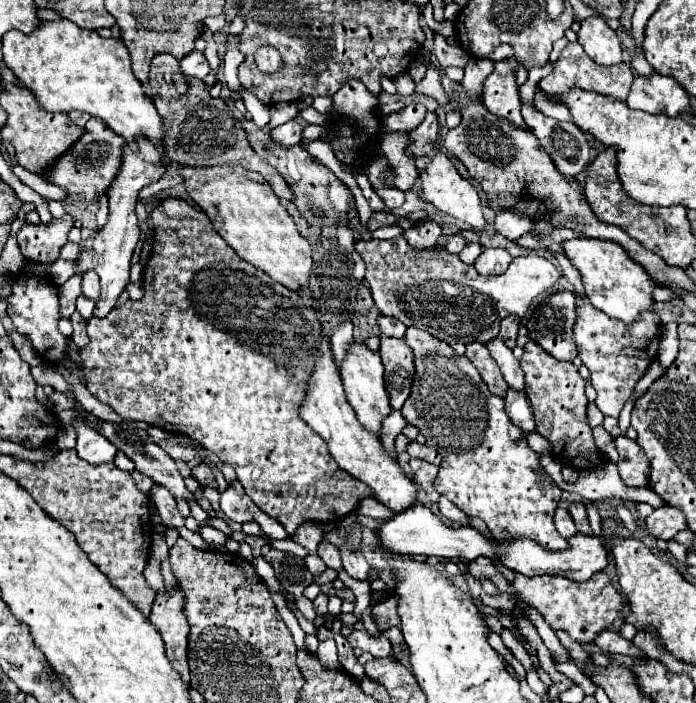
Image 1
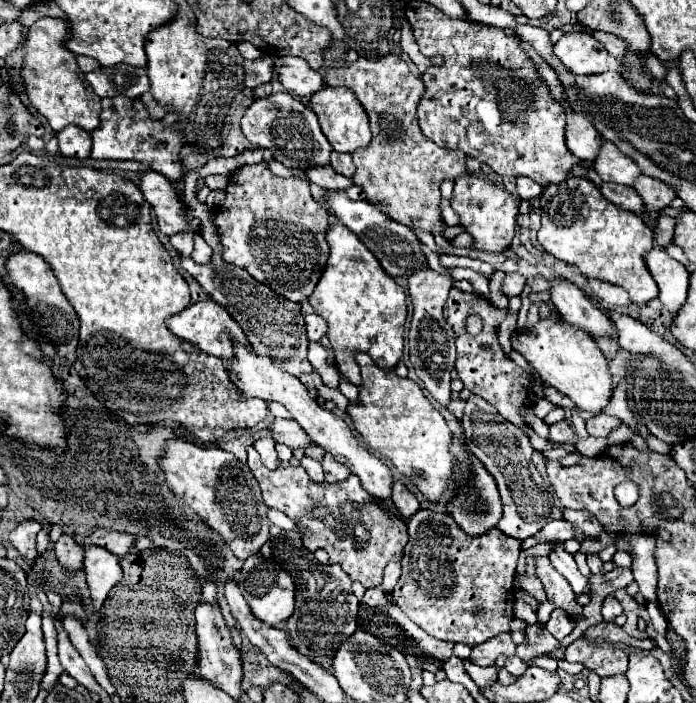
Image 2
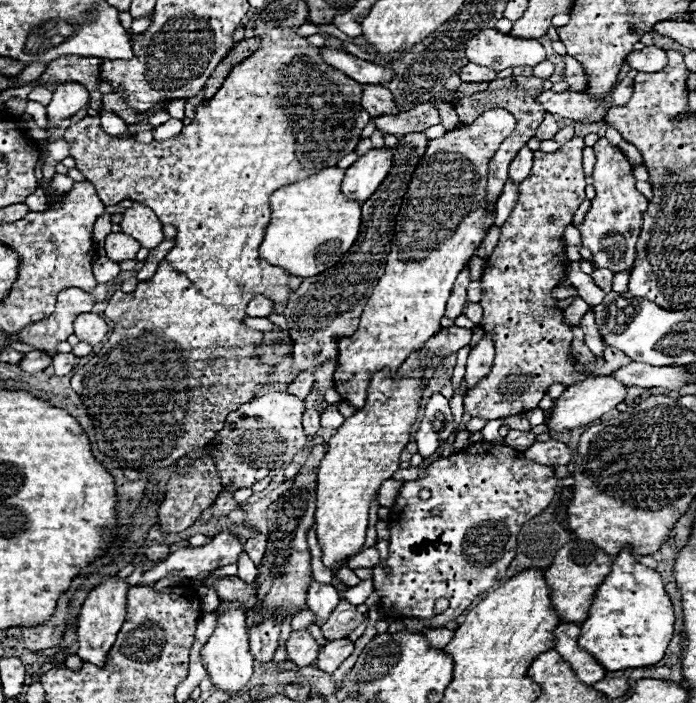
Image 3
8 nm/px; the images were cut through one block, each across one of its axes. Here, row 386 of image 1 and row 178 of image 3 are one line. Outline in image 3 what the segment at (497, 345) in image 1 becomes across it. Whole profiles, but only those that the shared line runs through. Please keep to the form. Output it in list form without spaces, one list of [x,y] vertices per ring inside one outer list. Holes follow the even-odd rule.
[[[524,146],[516,158],[510,162],[510,180],[512,182],[522,182],[532,168],[532,150],[528,146]]]

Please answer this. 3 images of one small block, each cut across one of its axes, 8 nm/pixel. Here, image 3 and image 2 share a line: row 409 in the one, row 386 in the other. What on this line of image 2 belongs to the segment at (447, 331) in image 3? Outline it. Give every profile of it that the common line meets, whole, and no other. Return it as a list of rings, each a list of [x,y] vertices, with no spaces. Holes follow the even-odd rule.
[[[364,352],[356,354],[356,362],[362,370],[360,402],[348,406],[356,430],[362,434],[364,442],[388,458],[392,466],[424,494],[424,498],[440,502],[448,484],[456,480],[456,462],[450,452],[454,438],[448,422],[410,378],[400,378],[392,370],[380,370]]]

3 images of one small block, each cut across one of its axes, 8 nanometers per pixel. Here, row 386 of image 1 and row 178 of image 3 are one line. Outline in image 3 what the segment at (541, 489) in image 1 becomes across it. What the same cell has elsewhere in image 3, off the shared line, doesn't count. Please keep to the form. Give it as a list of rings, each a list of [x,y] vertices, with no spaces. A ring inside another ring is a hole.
[[[488,110],[480,114],[472,124],[456,126],[454,130],[446,132],[442,138],[430,140],[428,148],[418,162],[414,176],[408,184],[404,194],[400,212],[396,216],[394,240],[392,250],[388,254],[384,276],[372,290],[372,296],[360,316],[358,330],[342,338],[338,342],[338,366],[334,372],[334,388],[342,396],[342,400],[350,402],[356,408],[364,406],[364,398],[370,386],[370,378],[388,366],[392,372],[412,354],[418,352],[420,346],[432,338],[440,330],[440,318],[444,316],[446,300],[452,292],[452,286],[458,278],[458,272],[468,264],[468,260],[476,254],[478,246],[486,238],[488,228],[494,224],[494,208],[488,208],[486,200],[486,186],[488,186],[488,164],[490,156],[500,148],[502,140],[510,136],[514,130],[516,120],[506,110]]]

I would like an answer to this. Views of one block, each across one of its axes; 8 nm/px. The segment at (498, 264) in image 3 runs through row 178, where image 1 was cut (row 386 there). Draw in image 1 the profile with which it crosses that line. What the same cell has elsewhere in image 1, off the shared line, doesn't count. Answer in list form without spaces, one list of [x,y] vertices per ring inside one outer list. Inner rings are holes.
[[[528,340],[524,346],[524,354],[520,358],[520,368],[524,370],[526,380],[526,396],[532,404],[536,432],[544,436],[552,444],[552,458],[562,466],[572,466],[576,470],[592,470],[606,462],[604,454],[596,448],[592,438],[592,428],[586,418],[588,398],[584,394],[584,380],[578,374],[578,368],[572,362],[560,362],[552,356],[546,356],[534,340]]]

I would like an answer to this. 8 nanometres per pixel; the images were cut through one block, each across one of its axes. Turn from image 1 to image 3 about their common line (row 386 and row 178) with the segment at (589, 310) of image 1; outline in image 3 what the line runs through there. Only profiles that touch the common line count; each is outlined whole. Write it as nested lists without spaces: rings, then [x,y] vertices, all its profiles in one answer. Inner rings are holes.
[[[600,138],[594,146],[596,164],[594,164],[594,188],[596,196],[592,206],[578,228],[582,234],[582,244],[592,250],[594,266],[608,268],[614,274],[630,272],[636,256],[636,240],[642,228],[642,212],[648,208],[648,200],[636,190],[636,178],[632,176],[632,164],[626,160],[622,150],[610,144],[606,138]]]

